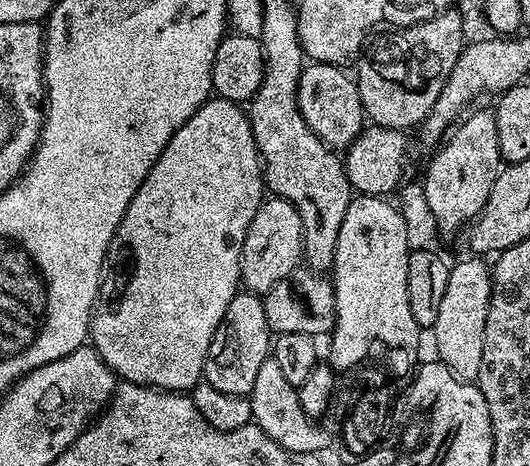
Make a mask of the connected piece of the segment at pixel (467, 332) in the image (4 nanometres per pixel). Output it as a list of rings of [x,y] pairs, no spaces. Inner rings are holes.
[[[483,259],[464,260],[461,264],[451,265],[448,281],[446,282],[446,294],[442,298],[438,309],[438,322],[430,330],[430,336],[436,343],[435,355],[452,371],[454,378],[469,382],[478,381],[478,370],[482,370],[482,342],[486,342],[486,310],[490,306],[492,297],[492,273],[489,265],[483,264]]]

